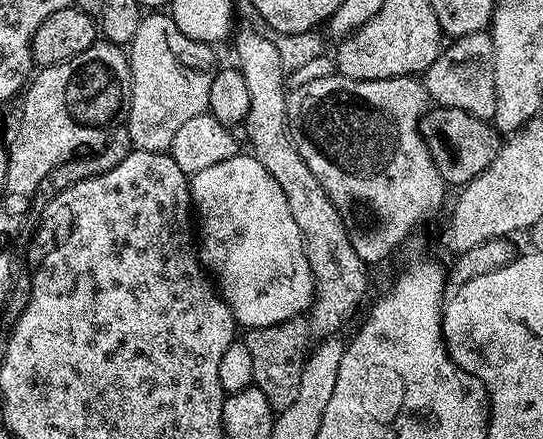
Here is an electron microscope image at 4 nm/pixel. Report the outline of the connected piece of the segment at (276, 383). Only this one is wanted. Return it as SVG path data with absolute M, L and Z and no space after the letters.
M304 317L292 318L279 324L259 326L248 331L243 341L251 352L251 360L255 367L253 385L258 386L273 405L274 411L280 412L291 408L295 396L299 393L299 384L303 376L305 360L309 357L311 326Z

